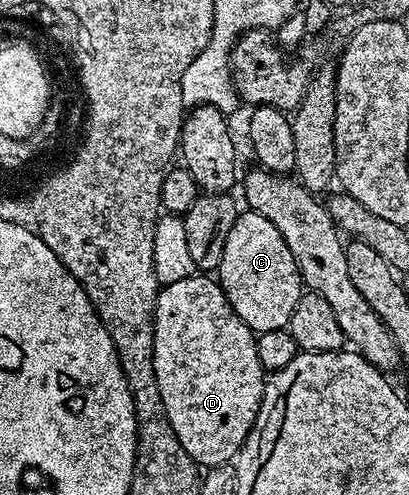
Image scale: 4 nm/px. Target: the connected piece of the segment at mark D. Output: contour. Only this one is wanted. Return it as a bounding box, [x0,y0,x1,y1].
[155,276,267,468]

